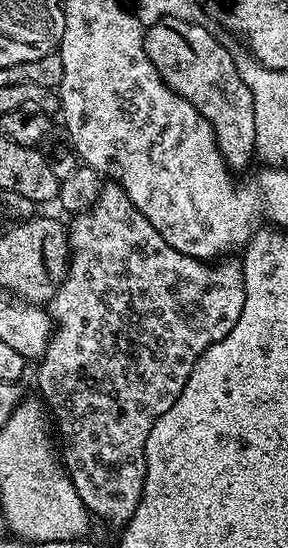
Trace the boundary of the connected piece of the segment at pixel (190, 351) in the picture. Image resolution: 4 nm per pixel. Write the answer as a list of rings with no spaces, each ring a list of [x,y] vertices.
[[[115,182],[105,183],[100,189],[100,196],[96,203],[87,211],[79,213],[73,220],[76,221],[73,222],[72,228],[70,224],[67,229],[70,249],[68,275],[64,277],[64,281],[60,283],[60,289],[53,294],[50,301],[50,315],[54,331],[48,342],[48,348],[38,361],[40,373],[37,374],[36,380],[40,383],[41,394],[39,393],[39,395],[42,397],[43,403],[50,409],[55,427],[58,429],[64,467],[67,468],[68,476],[72,480],[72,485],[78,490],[82,502],[95,519],[97,516],[98,519],[105,520],[108,524],[123,526],[128,523],[142,498],[144,479],[148,469],[146,438],[150,438],[150,430],[154,426],[154,422],[162,414],[166,414],[166,410],[170,410],[174,406],[174,402],[182,394],[184,387],[188,385],[188,376],[194,370],[200,355],[214,342],[226,338],[226,334],[230,334],[230,330],[234,330],[234,322],[238,322],[238,318],[242,314],[244,269],[239,259],[228,260],[232,258],[224,258],[211,264],[196,260],[193,256],[184,256],[178,250],[171,248],[162,238],[162,234],[158,234],[158,230],[154,230],[154,226],[150,226],[147,218],[136,209],[130,202],[128,195]]]

